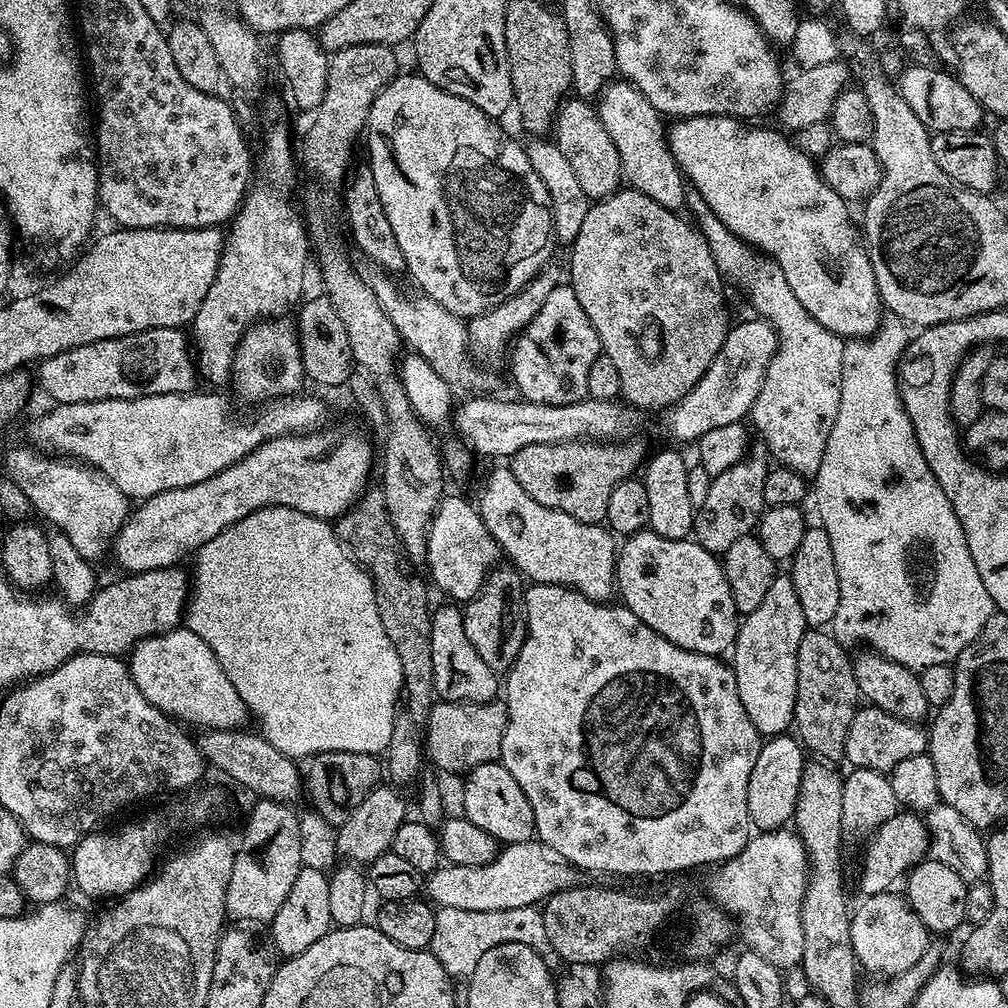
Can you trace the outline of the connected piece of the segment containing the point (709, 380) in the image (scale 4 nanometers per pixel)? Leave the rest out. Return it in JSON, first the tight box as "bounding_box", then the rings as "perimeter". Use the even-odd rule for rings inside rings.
{"bounding_box":[663,319,776,442],"perimeter":[[[751,319],[729,327],[726,342],[722,342],[722,350],[710,362],[710,370],[698,378],[694,390],[663,413],[664,428],[674,439],[698,442],[710,430],[739,424],[751,413],[770,358],[776,353],[776,331],[764,320]]]}

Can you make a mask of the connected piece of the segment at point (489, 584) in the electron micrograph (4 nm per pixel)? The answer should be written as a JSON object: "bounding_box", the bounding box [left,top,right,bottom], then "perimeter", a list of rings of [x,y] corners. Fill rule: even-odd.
{"bounding_box":[463,566,528,674],"perimeter":[[[497,566],[489,572],[480,592],[472,600],[463,605],[466,638],[474,650],[478,650],[482,662],[490,666],[497,674],[507,673],[518,658],[518,650],[522,650],[522,642],[528,633],[524,621],[524,589],[525,581],[515,567]]]}

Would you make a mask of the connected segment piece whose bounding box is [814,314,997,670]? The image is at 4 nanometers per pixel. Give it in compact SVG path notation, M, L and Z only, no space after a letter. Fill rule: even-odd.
M891 314L885 315L881 319L879 328L867 338L852 338L847 341L842 350L842 398L838 402L838 418L834 418L834 426L830 430L830 438L826 438L826 454L822 454L822 466L818 466L818 474L814 477L816 484L816 512L820 515L819 523L826 530L826 534L830 534L830 546L834 549L834 567L838 569L838 614L834 614L830 631L836 637L839 644L851 646L851 644L860 644L867 646L871 651L886 657L888 660L898 662L902 666L913 670L919 670L926 666L942 666L943 664L952 664L962 654L962 650L966 646L970 646L970 642L974 642L974 638L978 638L978 634L982 630L982 626L986 626L988 619L997 611L995 602L990 598L990 594L986 591L986 585L982 583L982 578L978 574L978 566L974 566L974 558L970 558L970 546L966 546L966 534L962 530L962 522L958 522L958 514L954 514L954 506L950 502L950 498L946 498L946 494L942 494L942 486L938 486L938 478L934 478L934 474L930 470L930 466L926 466L926 458L922 458L922 450L918 446L918 438L914 434L914 426L910 422L910 418L904 409L904 403L900 397L900 387L896 385L896 365L900 363L900 357L904 354L904 348L908 345L910 339L910 328L903 320Z

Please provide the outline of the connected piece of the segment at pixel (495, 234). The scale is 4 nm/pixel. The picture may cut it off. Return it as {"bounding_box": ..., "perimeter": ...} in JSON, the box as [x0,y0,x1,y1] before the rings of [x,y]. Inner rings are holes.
{"bounding_box":[366,75,554,318],"perimeter":[[[397,75],[396,79],[384,87],[374,98],[368,115],[366,141],[368,140],[368,160],[372,163],[370,175],[378,194],[382,198],[382,210],[386,210],[386,218],[390,218],[390,227],[398,238],[398,246],[402,246],[402,254],[406,258],[407,275],[416,279],[416,284],[421,293],[434,302],[446,306],[454,315],[461,318],[471,318],[506,302],[514,294],[518,294],[544,267],[549,263],[548,255],[551,254],[551,244],[554,244],[552,234],[552,203],[550,194],[534,174],[534,166],[530,166],[530,158],[523,143],[519,144],[512,136],[507,136],[499,128],[493,117],[482,114],[474,102],[466,102],[466,98],[458,98],[438,86],[434,86],[425,76]]]}

